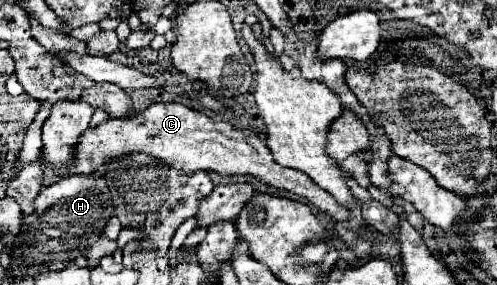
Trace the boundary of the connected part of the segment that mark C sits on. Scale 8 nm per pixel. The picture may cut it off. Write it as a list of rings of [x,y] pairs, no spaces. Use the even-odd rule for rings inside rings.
[[[156,103],[142,113],[134,113],[128,119],[106,119],[100,127],[90,127],[76,147],[76,161],[70,173],[90,175],[92,169],[98,171],[106,163],[128,153],[154,155],[184,173],[214,171],[218,175],[250,175],[272,189],[284,189],[306,197],[332,221],[346,221],[350,215],[346,207],[334,201],[334,197],[324,189],[318,189],[318,185],[314,185],[314,181],[310,181],[310,177],[306,177],[302,171],[280,167],[258,133],[236,129],[232,123],[226,121],[214,121],[182,103]]]

